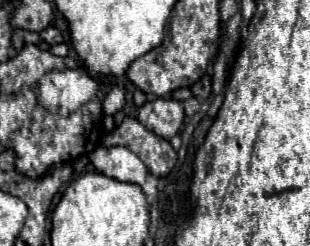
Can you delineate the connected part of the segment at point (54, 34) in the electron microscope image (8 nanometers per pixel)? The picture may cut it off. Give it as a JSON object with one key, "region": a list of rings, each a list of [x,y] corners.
{"region":[[[46,27],[44,31],[40,31],[40,39],[48,45],[56,45],[62,43],[62,33],[56,27]]]}

